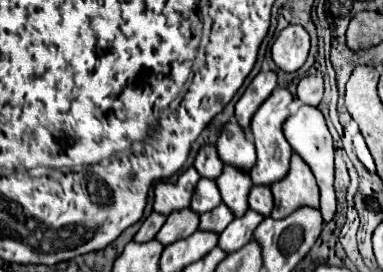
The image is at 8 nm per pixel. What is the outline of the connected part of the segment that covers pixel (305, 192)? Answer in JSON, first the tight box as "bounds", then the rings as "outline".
{"bounds":[270,153,318,219],"outline":[[[294,153],[288,175],[272,185],[274,209],[270,213],[272,219],[284,219],[292,211],[300,207],[316,207],[318,209],[318,185],[310,171],[310,167]]]}

